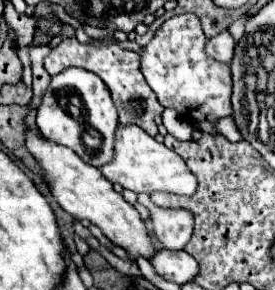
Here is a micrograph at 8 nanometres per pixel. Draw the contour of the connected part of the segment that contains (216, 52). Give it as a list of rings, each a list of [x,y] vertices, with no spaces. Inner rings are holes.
[[[229,32],[217,34],[215,38],[209,38],[205,44],[207,56],[211,56],[213,60],[219,60],[219,62],[231,62],[233,48],[235,48],[235,40],[231,38]]]

